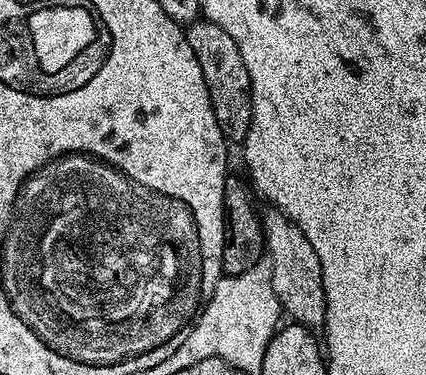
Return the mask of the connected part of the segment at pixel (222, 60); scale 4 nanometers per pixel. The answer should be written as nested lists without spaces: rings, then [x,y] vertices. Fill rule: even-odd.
[[[205,17],[189,24],[185,32],[188,45],[192,45],[192,53],[196,53],[196,61],[200,61],[200,73],[204,73],[208,97],[212,101],[212,113],[216,113],[216,125],[220,125],[222,136],[227,141],[241,144],[252,125],[252,93],[244,57],[240,57],[236,41],[232,41],[232,37],[228,37],[220,25],[211,23]]]

